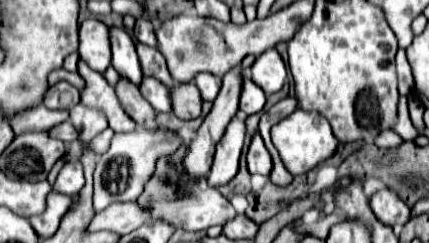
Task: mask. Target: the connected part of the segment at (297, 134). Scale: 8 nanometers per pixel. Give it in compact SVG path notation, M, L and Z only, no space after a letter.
M298 108L296 112L286 116L282 122L278 122L272 128L272 142L274 142L276 150L280 152L280 158L282 158L284 166L286 166L286 170L292 176L306 174L316 164L330 158L334 154L336 146L338 146L338 140L332 134L332 128L330 128L328 120L324 116L320 116L318 112L306 112L302 108Z

